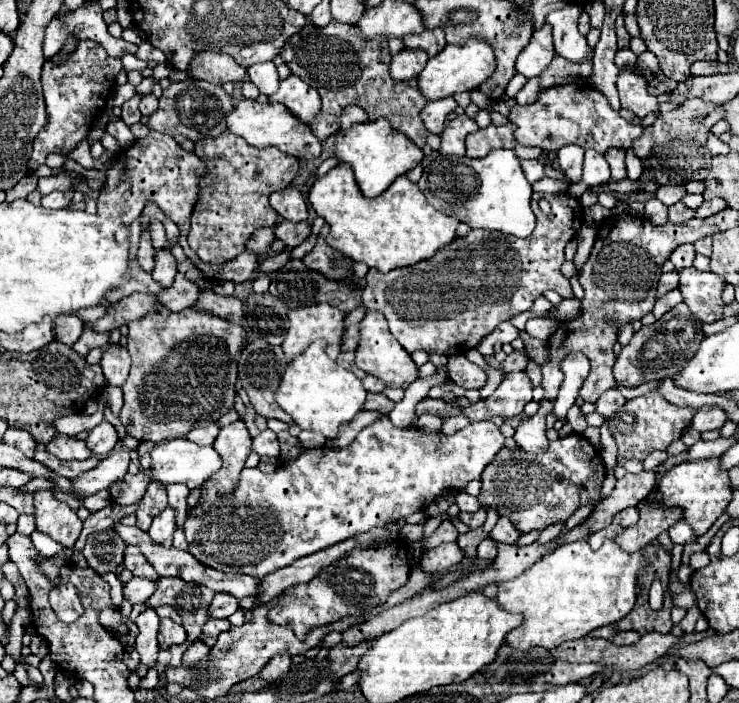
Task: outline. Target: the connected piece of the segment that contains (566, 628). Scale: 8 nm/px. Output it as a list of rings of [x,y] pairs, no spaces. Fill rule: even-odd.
[[[576,540],[558,546],[554,552],[542,556],[532,568],[510,582],[498,584],[498,604],[508,612],[524,614],[522,626],[506,636],[506,642],[518,650],[528,650],[532,646],[544,646],[548,650],[560,646],[562,642],[588,636],[592,630],[610,626],[622,620],[636,604],[636,582],[640,572],[646,568],[646,554],[640,550],[628,554],[614,540],[606,540],[598,550],[592,550],[586,540]]]

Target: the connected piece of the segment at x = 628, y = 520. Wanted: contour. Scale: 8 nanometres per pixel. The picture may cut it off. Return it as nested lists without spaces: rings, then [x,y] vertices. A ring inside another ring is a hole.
[[[626,508],[626,510],[622,510],[618,516],[616,516],[616,524],[620,524],[620,526],[632,526],[632,524],[636,524],[638,522],[638,510],[636,508]]]

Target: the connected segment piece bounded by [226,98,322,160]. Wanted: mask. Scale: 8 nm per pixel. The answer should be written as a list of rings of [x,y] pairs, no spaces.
[[[242,98],[234,106],[234,110],[228,114],[226,124],[228,124],[230,132],[234,132],[236,136],[242,136],[248,144],[252,144],[256,148],[276,146],[284,154],[290,154],[290,156],[296,156],[296,158],[302,158],[302,160],[318,158],[320,152],[322,152],[320,140],[310,132],[310,128],[306,124],[298,122],[298,118],[294,118],[286,110],[286,106],[282,106],[282,104],[258,104],[256,100]]]

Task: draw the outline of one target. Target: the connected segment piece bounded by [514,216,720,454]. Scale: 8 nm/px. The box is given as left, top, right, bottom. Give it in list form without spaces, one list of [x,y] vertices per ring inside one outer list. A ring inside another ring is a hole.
[[[610,216],[608,220],[602,222],[596,244],[592,248],[592,254],[578,274],[580,284],[586,290],[586,296],[582,300],[582,314],[577,319],[560,322],[559,328],[548,340],[550,364],[546,362],[541,366],[543,377],[541,386],[545,391],[544,400],[540,402],[540,410],[532,418],[522,420],[514,434],[516,444],[530,454],[542,454],[542,450],[546,450],[546,446],[548,446],[546,414],[552,412],[563,381],[560,362],[564,360],[564,356],[568,356],[570,352],[582,352],[590,358],[592,370],[590,370],[590,376],[586,378],[584,386],[580,388],[580,396],[586,402],[596,402],[602,396],[602,392],[612,388],[616,382],[612,376],[612,366],[616,360],[612,346],[616,344],[618,326],[612,326],[610,322],[600,320],[600,314],[612,316],[612,320],[618,324],[628,324],[632,320],[640,320],[642,316],[652,312],[652,306],[656,300],[656,284],[658,284],[660,272],[662,272],[658,268],[668,260],[672,250],[680,244],[696,242],[720,228],[718,220],[712,222],[708,218],[704,218],[704,220],[692,218],[686,224],[664,224],[664,226],[656,226],[646,218],[630,218],[630,220],[632,222],[628,222],[628,226],[622,226],[622,228],[620,228],[616,216]]]

